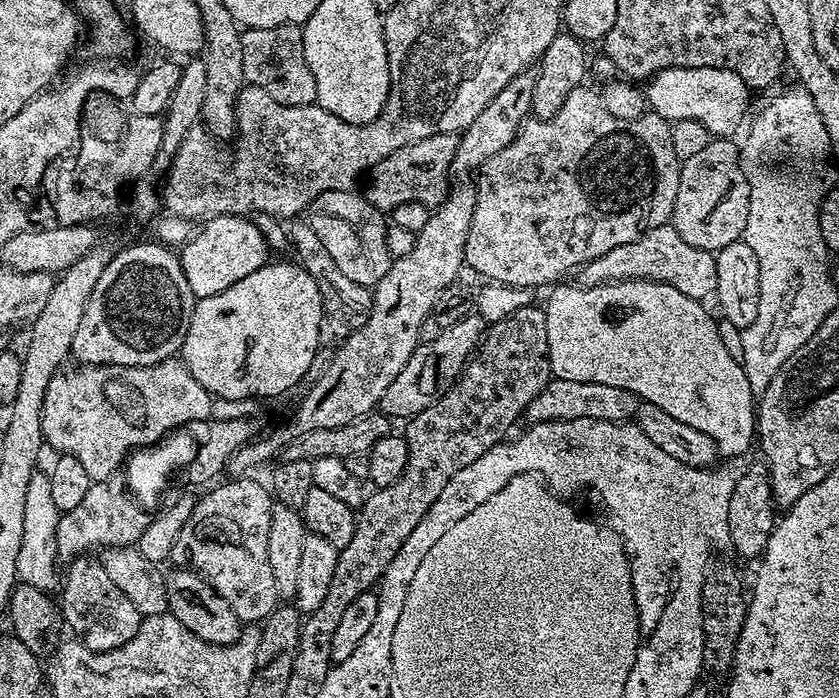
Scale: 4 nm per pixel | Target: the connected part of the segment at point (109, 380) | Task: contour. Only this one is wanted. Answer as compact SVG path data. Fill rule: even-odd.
M169 358L150 366L90 364L77 369L77 372L59 370L50 378L42 406L42 434L49 449L57 448L57 453L78 458L78 462L86 466L86 474L90 474L92 481L113 475L133 450L153 445L173 430L190 426L186 424L195 420L207 421L211 417L214 397L194 374L190 374L183 359Z

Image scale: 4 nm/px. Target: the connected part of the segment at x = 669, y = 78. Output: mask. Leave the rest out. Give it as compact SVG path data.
M661 68L660 71L655 73L655 75L653 75L646 84L647 103L657 115L660 115L660 117L663 118L663 120L667 120L669 122L674 120L697 120L698 122L702 122L702 126L706 126L706 130L716 138L731 137L733 135L731 132L734 131L740 123L742 123L741 125L745 123L744 115L748 112L748 92L750 92L749 84L747 84L742 78L738 78L738 74L734 74L725 68Z

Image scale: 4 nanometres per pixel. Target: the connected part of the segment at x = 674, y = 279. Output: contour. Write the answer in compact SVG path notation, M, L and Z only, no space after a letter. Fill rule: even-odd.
M671 223L663 224L650 229L643 236L631 240L628 244L618 246L613 252L608 252L598 260L589 260L583 265L582 272L592 276L593 281L600 282L611 268L629 268L629 273L639 274L644 278L658 279L667 284L673 284L680 292L693 298L705 298L712 296L716 291L718 282L718 270L716 269L716 257L711 252L692 246L678 234L678 230Z

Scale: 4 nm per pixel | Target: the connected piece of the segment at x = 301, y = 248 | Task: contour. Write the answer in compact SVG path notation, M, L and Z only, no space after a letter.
M289 219L286 224L286 236L290 244L296 247L298 255L308 256L302 260L303 267L308 269L309 274L318 278L320 295L324 298L324 324L327 331L329 328L336 338L343 338L358 331L372 309L372 292L367 287L350 282L346 274L342 274L331 262L325 262L324 248L318 242L318 234L310 230L307 219Z

